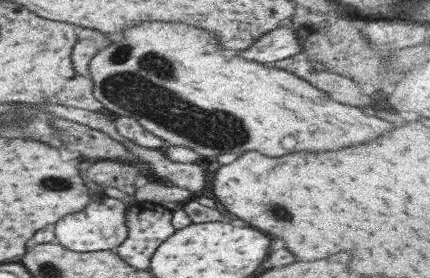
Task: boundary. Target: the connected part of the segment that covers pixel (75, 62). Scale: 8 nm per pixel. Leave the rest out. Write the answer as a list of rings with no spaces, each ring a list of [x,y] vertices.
[[[80,29],[76,43],[71,51],[70,65],[72,69],[82,76],[89,75],[89,63],[92,57],[101,49],[107,47],[110,41],[98,33],[98,31],[90,31],[90,29]]]

